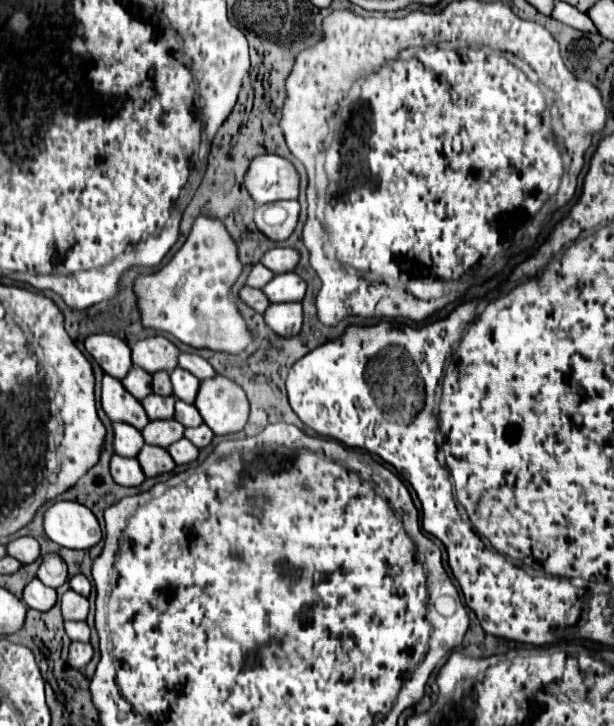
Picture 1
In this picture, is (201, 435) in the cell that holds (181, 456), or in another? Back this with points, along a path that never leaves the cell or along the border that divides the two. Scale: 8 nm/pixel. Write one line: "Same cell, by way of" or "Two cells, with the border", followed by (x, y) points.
Two cells, with the border (184, 437), (186, 437), (194, 446), (197, 446), (199, 449)

